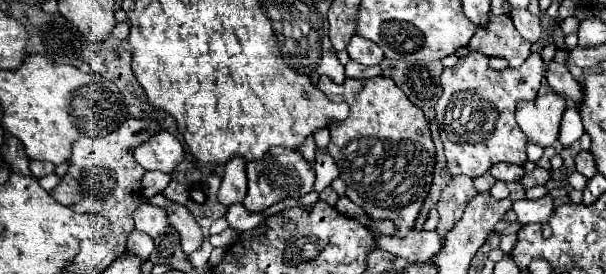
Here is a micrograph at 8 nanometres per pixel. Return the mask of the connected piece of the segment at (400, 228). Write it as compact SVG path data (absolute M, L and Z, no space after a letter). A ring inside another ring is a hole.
M321 76L317 88L329 100L343 100L351 108L343 122L331 124L331 142L327 148L339 168L339 178L347 184L347 198L361 206L371 220L391 220L397 238L407 236L431 190L435 168L435 144L423 110L387 76L365 80L345 78L343 84ZM361 180L365 180L363 196Z

